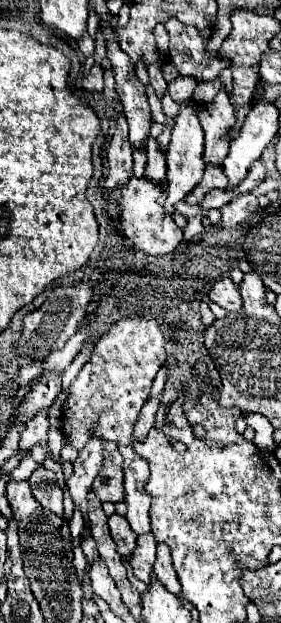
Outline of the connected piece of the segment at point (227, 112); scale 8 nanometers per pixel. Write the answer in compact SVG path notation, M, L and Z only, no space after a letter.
M220 90L218 96L206 104L206 110L200 110L200 124L206 134L206 150L204 160L222 164L228 154L228 140L226 132L234 126L234 108L228 100L228 92Z

